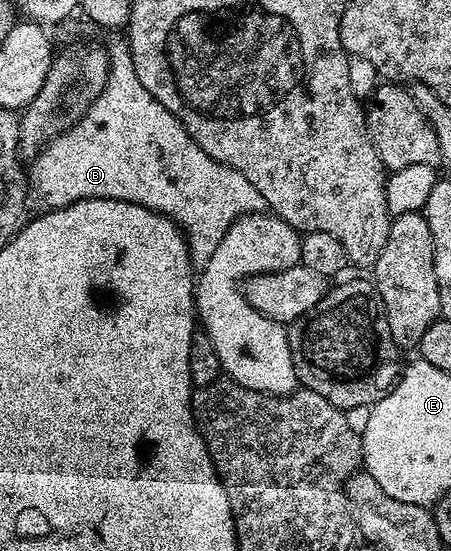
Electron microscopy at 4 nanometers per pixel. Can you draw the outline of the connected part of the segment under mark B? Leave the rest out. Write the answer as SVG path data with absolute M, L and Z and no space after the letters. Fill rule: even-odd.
M125 39L114 40L110 44L110 48L108 47L108 69L109 68L110 73L104 76L101 91L94 96L95 100L87 106L86 113L84 113L67 132L60 133L50 145L47 143L45 147L41 149L43 152L39 154L38 161L34 164L34 176L32 172L33 191L34 188L38 191L39 198L46 203L45 207L50 210L55 208L67 208L69 204L75 204L81 200L119 200L120 202L139 204L153 212L161 212L162 215L170 217L170 219L182 229L186 242L190 246L191 265L204 266L212 258L212 254L216 254L216 248L220 246L224 234L228 234L228 230L231 226L244 214L263 207L262 196L256 190L256 186L252 186L252 182L248 182L248 178L244 178L244 174L240 174L236 170L232 170L228 166L224 166L220 162L216 162L212 159L212 157L190 137L182 121L179 120L173 112L164 110L164 106L160 106L160 102L156 102L156 98L152 98L152 94L148 94L148 90L144 90L144 86L140 82L140 78L134 69L130 45Z

